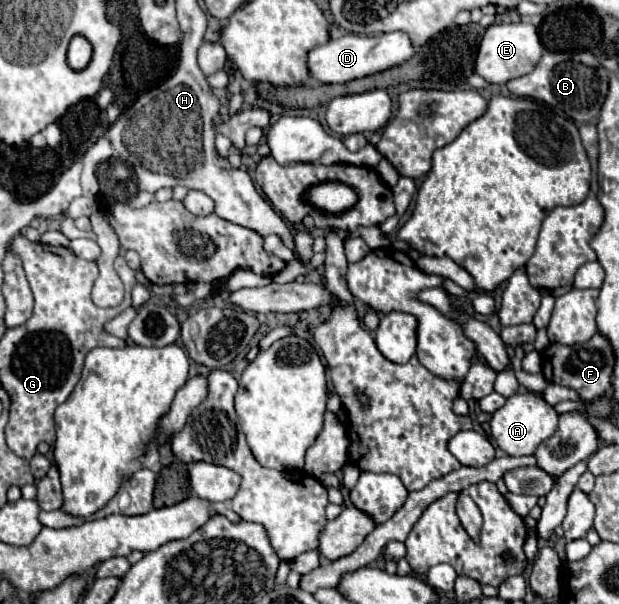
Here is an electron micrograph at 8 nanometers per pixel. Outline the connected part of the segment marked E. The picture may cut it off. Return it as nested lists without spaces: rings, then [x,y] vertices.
[[[494,23],[486,29],[478,53],[474,71],[484,77],[488,83],[508,83],[510,79],[516,79],[520,75],[526,75],[536,67],[542,55],[542,45],[536,33],[536,27],[530,23]]]

